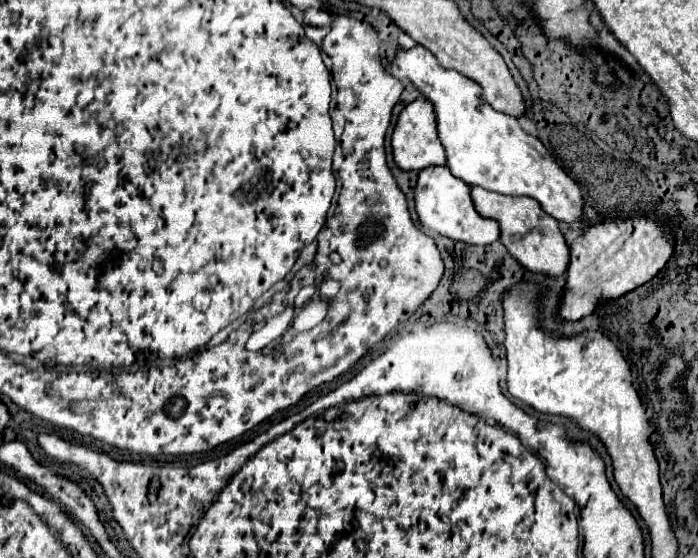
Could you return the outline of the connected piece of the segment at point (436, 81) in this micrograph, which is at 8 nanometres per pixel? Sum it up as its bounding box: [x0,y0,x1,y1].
[394,45,584,223]

